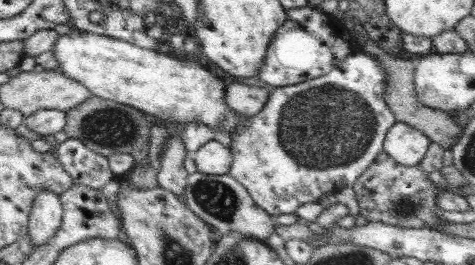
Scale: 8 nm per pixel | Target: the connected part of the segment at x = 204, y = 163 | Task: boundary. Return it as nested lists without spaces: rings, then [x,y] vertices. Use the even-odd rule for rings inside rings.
[[[216,140],[206,142],[192,154],[192,159],[198,172],[211,175],[228,174],[233,160],[229,148]]]

